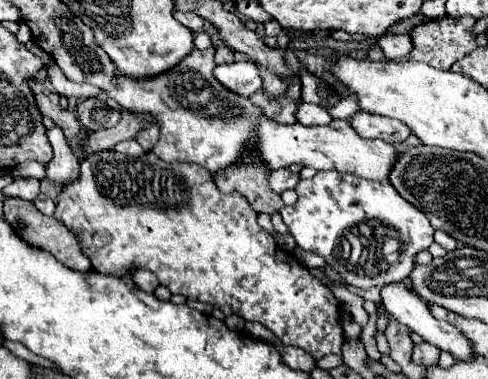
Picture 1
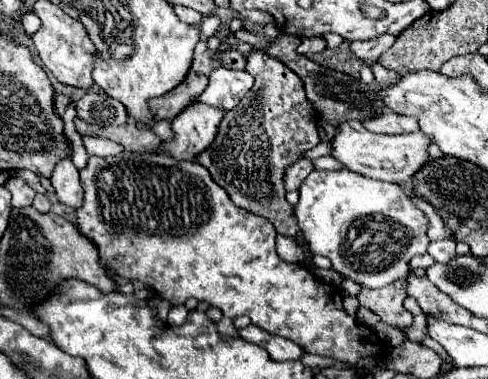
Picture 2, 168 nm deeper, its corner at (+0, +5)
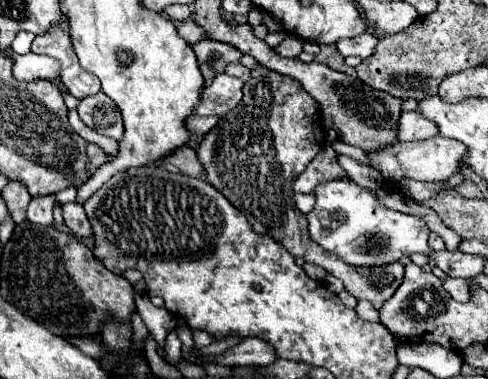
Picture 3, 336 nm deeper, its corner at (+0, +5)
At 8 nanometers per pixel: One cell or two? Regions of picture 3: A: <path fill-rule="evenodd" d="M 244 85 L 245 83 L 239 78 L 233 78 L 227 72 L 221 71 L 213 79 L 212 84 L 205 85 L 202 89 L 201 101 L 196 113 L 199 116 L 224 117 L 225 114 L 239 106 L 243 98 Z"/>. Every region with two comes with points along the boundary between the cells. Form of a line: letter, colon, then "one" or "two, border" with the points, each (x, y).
A: one

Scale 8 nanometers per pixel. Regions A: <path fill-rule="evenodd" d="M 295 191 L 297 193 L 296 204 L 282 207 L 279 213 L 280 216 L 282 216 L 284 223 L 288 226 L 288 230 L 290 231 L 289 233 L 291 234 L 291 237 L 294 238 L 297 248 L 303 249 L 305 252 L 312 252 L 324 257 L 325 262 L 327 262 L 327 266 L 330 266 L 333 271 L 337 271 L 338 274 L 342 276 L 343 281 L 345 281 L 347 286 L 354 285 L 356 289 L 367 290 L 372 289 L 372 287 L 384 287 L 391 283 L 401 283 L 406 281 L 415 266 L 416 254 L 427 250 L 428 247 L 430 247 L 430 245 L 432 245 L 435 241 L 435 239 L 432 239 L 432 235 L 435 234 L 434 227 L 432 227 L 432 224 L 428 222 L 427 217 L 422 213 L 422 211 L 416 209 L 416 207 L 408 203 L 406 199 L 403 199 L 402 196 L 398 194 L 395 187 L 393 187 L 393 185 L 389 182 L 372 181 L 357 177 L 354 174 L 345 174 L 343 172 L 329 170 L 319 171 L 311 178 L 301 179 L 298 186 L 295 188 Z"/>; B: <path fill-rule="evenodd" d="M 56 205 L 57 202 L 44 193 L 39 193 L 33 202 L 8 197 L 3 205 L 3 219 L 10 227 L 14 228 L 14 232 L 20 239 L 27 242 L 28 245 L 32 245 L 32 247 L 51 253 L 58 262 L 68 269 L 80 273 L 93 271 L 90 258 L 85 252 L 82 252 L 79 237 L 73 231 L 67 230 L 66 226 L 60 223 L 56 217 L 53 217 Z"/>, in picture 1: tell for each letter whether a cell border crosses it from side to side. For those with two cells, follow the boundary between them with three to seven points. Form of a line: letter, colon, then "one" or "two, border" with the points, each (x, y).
A: one
B: two, border (33, 201), (37, 210), (52, 216)

